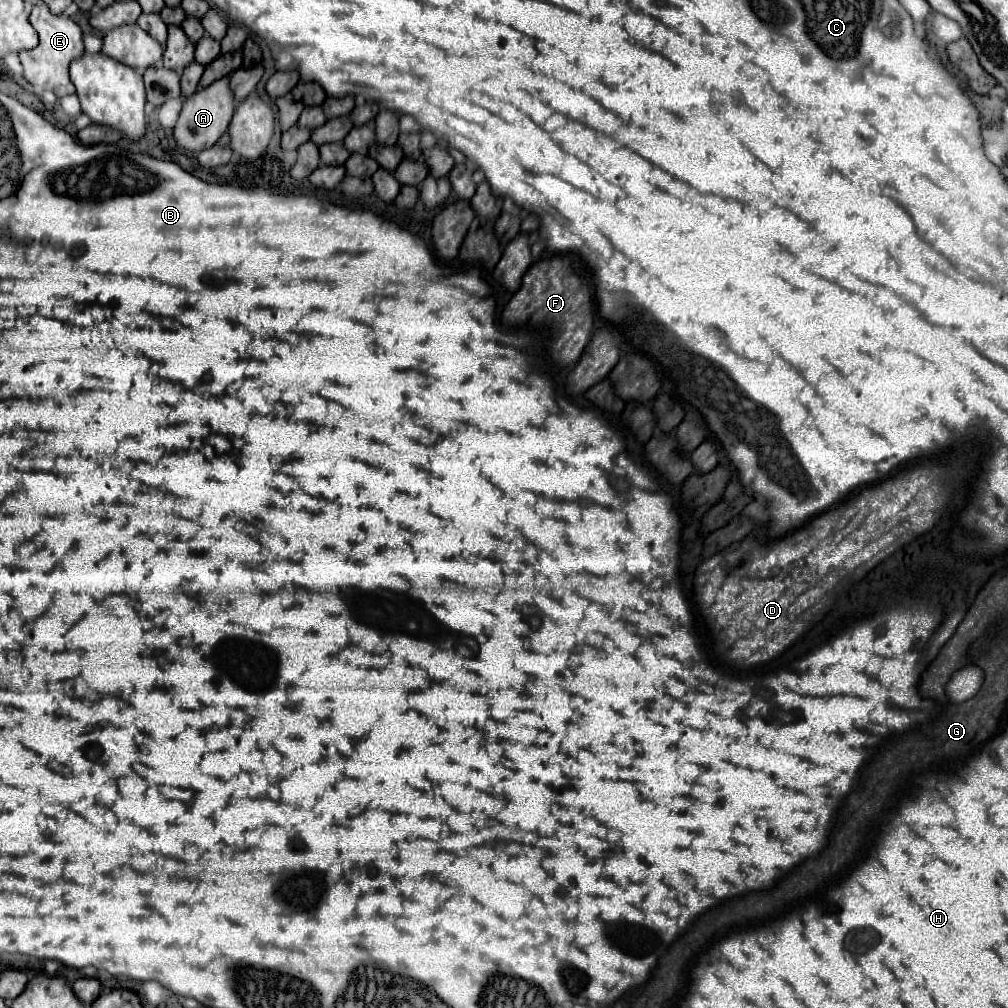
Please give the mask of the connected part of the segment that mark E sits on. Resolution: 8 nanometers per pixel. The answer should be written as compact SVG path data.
M39 1L31 11L31 25L39 33L39 45L35 49L19 53L21 65L25 69L25 79L47 91L53 91L57 97L65 97L75 93L75 85L69 79L69 63L83 55L83 33L79 25L67 15L53 15L43 1Z

